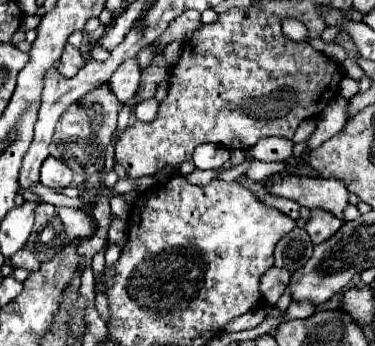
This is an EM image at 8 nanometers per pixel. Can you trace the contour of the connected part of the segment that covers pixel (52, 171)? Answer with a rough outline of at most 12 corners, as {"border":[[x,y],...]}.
{"border":[[57,158],[41,166],[41,184],[59,192],[73,172]]}

